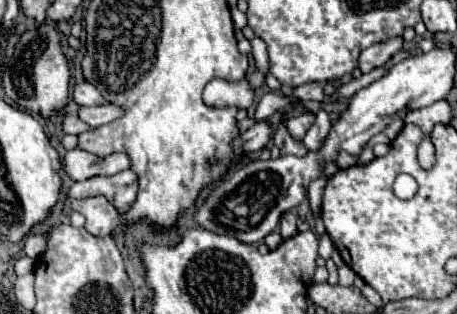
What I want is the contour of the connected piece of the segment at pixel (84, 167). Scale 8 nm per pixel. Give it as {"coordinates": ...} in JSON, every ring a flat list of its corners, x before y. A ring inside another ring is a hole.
{"coordinates":[[73,149,67,151,63,157,63,169,65,175,73,181,85,181,95,175,115,175,119,171,125,171,129,167,129,157,125,153,113,153,105,159,99,159,87,151]]}

